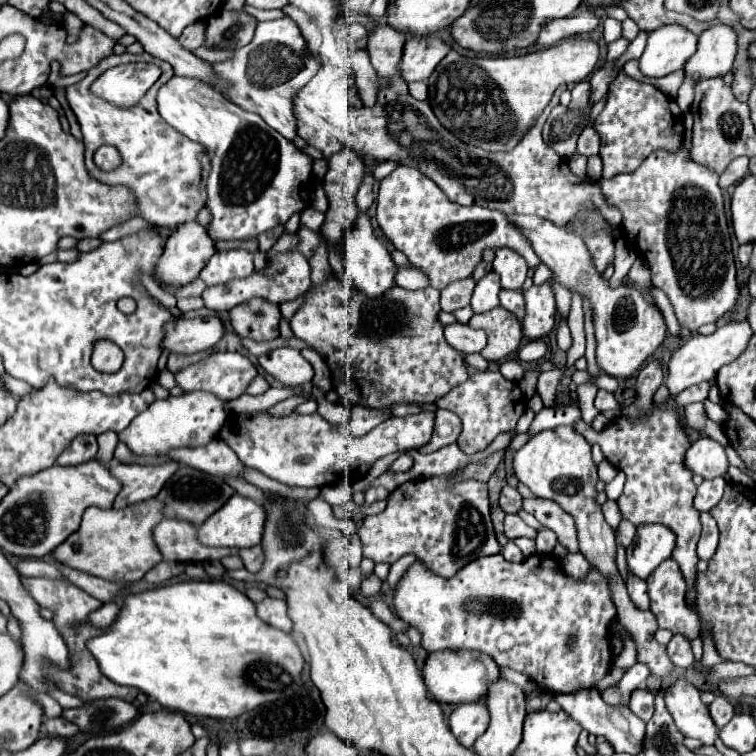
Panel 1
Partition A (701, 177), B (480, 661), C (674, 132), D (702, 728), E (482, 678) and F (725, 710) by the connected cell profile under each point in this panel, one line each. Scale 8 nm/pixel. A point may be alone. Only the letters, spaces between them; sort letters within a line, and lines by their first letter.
A
B E
C
D
F

